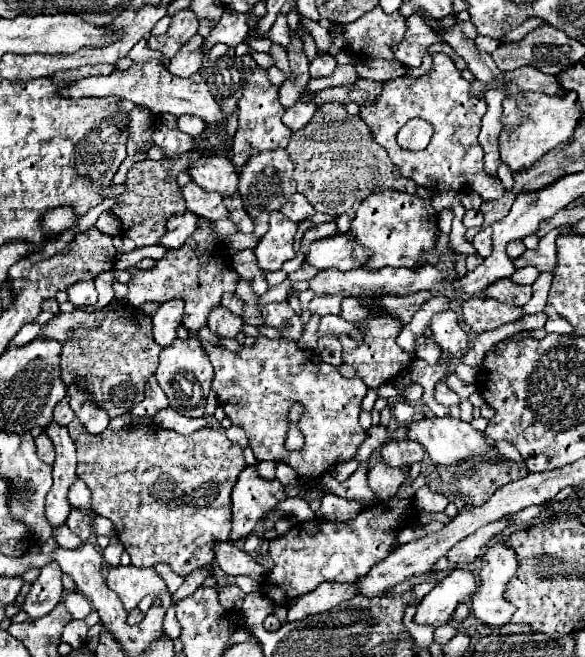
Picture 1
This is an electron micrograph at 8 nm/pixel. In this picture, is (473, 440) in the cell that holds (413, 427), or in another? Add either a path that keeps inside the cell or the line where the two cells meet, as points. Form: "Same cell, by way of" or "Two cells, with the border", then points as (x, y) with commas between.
Same cell, by way of (436, 444)

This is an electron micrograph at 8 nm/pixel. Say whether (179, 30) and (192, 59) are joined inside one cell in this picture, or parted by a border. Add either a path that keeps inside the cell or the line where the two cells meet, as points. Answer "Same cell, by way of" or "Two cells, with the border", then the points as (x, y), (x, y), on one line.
Two cells, with the border (170, 59), (172, 59), (178, 53), (178, 50), (180, 50), (180, 48), (182, 48), (184, 44), (187, 44), (198, 33)

